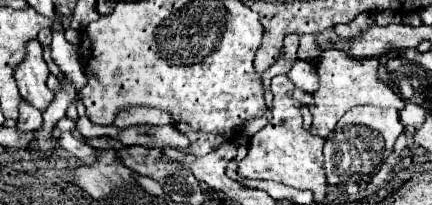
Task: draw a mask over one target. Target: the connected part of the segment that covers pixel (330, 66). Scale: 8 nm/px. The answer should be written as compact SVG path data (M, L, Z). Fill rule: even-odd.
M324 49L318 61L314 63L314 67L318 69L318 77L320 77L320 87L318 91L312 93L316 103L308 107L310 113L314 115L314 123L310 127L314 135L328 137L330 131L336 127L338 119L356 105L376 105L376 107L394 107L394 109L404 107L404 101L386 83L378 81L376 77L378 59L352 59L344 51Z

